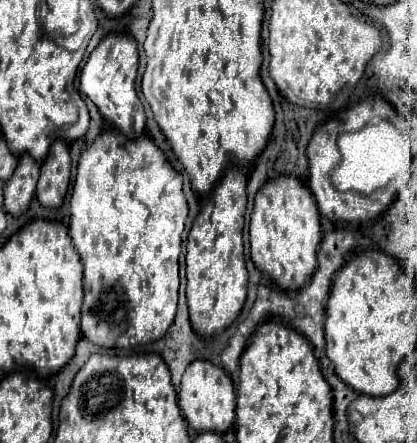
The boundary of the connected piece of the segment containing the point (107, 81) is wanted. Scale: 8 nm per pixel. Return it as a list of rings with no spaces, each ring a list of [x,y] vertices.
[[[126,33],[106,35],[98,47],[90,53],[82,73],[80,73],[80,91],[100,109],[104,119],[112,123],[126,137],[136,139],[146,131],[144,107],[136,95],[136,77],[138,77],[138,51],[136,39]]]

